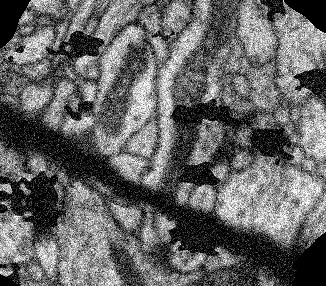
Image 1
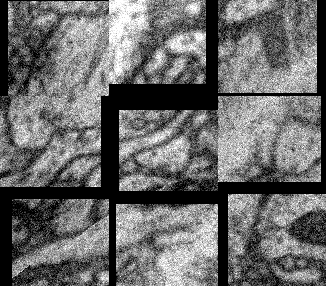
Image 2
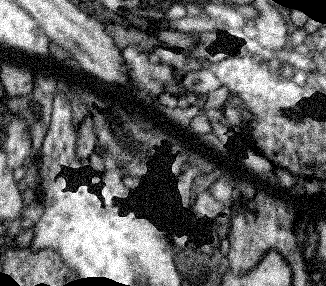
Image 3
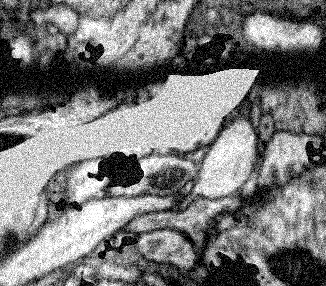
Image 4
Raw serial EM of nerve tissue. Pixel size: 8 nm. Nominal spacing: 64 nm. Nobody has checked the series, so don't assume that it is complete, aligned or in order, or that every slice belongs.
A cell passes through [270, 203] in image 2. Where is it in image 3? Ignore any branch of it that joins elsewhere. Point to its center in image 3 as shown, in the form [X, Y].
[321, 136]

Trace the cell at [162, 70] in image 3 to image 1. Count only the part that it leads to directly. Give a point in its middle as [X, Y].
[122, 10]

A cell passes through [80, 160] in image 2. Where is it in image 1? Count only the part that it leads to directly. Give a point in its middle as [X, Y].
[140, 143]

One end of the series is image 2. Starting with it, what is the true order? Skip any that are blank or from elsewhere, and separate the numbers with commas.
2, 4, 3, 1

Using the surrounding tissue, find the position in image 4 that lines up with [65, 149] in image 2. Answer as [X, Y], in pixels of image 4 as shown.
[94, 100]

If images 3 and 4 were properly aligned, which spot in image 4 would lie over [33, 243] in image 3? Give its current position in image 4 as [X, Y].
[75, 16]

